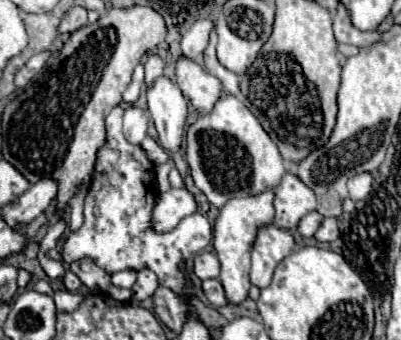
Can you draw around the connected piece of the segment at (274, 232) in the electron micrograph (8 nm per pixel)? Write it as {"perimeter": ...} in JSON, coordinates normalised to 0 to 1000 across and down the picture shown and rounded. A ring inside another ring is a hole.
{"perimeter":[[[656,662],[636,697],[636,744],[626,744],[626,832],[646,850],[676,832],[676,809],[701,762],[731,738],[731,691],[686,662]]]}

